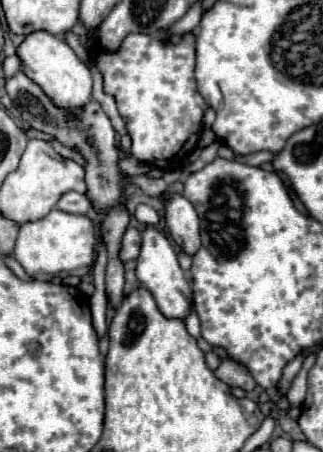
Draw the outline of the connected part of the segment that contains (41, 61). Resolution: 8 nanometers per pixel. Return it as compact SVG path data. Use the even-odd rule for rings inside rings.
M34 31L24 37L24 41L18 45L16 55L22 61L22 71L38 83L46 95L64 109L78 111L84 103L90 101L92 95L92 73L90 69L76 57L76 53L68 47L68 43L62 37L56 37L48 31Z

